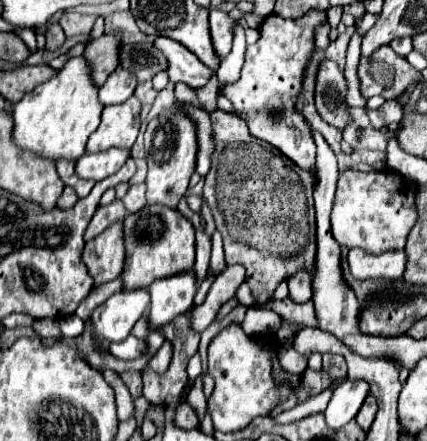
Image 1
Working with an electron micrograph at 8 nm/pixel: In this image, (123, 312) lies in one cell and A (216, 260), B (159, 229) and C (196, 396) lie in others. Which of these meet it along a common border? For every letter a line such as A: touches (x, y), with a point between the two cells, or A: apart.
A: apart
B: touches (134, 288)
C: apart

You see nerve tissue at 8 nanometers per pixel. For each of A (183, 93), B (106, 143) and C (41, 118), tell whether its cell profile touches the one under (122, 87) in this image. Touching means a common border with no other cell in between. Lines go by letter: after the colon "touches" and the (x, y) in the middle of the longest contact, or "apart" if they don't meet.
A: apart
B: touches (118, 103)
C: touches (99, 99)

